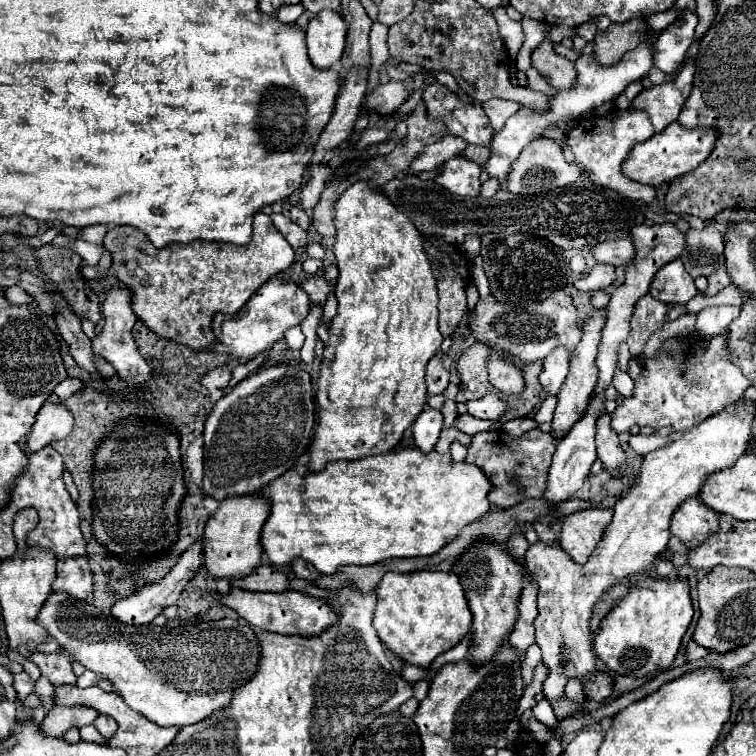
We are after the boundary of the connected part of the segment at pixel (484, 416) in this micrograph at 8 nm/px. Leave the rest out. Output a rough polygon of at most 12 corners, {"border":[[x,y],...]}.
{"border":[[487,394],[467,402],[471,416],[481,420],[499,420],[507,404]]}

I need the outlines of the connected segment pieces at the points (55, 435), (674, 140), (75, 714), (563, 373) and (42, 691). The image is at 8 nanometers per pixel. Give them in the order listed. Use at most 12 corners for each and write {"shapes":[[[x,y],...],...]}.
{"shapes":[[[45,402],[27,438],[29,452],[69,436],[73,416]],[[677,122],[635,144],[621,170],[661,186],[711,152],[711,128]],[[55,708],[39,728],[49,738],[91,724],[93,708]],[[561,348],[545,358],[539,382],[545,394],[557,396],[569,372]],[[41,676],[35,685],[35,693],[45,708],[51,708],[49,680]]]}

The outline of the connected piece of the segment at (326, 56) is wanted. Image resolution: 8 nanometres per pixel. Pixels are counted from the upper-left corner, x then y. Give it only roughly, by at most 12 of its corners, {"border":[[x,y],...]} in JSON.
{"border":[[319,12],[307,26],[307,52],[317,70],[333,68],[347,24]]}

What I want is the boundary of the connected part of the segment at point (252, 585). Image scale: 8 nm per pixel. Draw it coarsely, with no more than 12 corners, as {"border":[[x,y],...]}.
{"border":[[271,566],[255,572],[233,586],[249,592],[287,592],[289,578]]}

